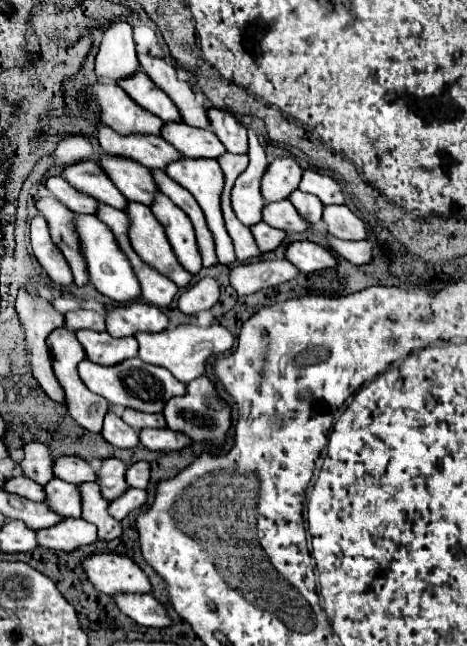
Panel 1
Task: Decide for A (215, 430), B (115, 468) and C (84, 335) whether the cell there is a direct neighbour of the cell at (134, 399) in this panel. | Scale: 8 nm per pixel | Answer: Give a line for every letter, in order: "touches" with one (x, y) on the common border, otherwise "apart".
A: touches (174, 396)
B: apart
C: touches (109, 365)

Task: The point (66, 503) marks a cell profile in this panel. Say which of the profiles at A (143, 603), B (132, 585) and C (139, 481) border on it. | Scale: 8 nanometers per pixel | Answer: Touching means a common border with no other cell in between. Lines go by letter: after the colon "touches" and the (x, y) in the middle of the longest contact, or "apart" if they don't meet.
A: apart
B: apart
C: apart

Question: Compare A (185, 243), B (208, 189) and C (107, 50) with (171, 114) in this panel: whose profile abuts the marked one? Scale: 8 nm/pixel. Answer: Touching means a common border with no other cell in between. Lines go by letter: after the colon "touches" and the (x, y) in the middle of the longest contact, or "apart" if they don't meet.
A: apart
B: apart
C: touches (128, 76)

